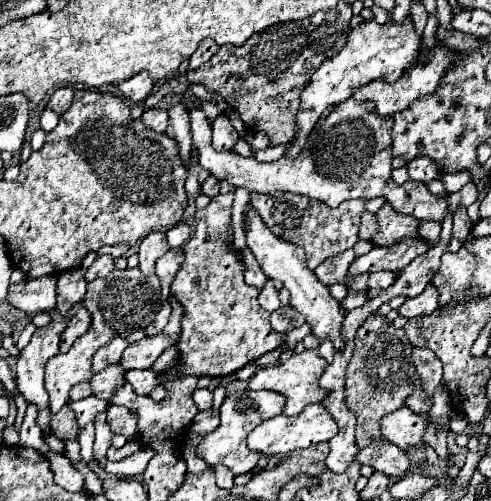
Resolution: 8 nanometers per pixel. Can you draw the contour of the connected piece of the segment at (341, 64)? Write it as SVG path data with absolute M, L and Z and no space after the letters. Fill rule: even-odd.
M405 19L403 23L385 23L379 25L375 21L363 21L355 29L351 29L345 47L331 59L323 61L323 65L311 75L309 85L301 93L301 107L299 115L295 117L295 135L291 139L291 145L285 149L285 157L297 157L303 147L307 145L307 137L315 129L315 123L319 121L321 113L331 107L347 101L359 87L383 79L385 83L395 83L417 59L419 55L421 37L413 29L413 21Z

